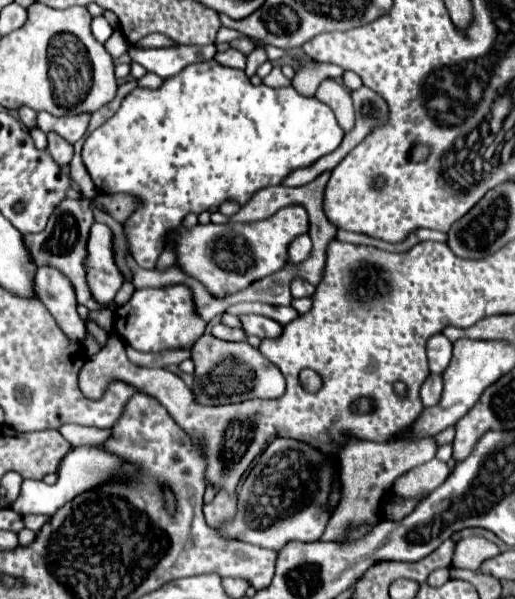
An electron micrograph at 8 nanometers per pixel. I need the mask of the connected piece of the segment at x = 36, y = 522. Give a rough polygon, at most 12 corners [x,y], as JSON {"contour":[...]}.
{"contour":[[47,515],[23,517],[27,529],[37,533],[51,517]]}

